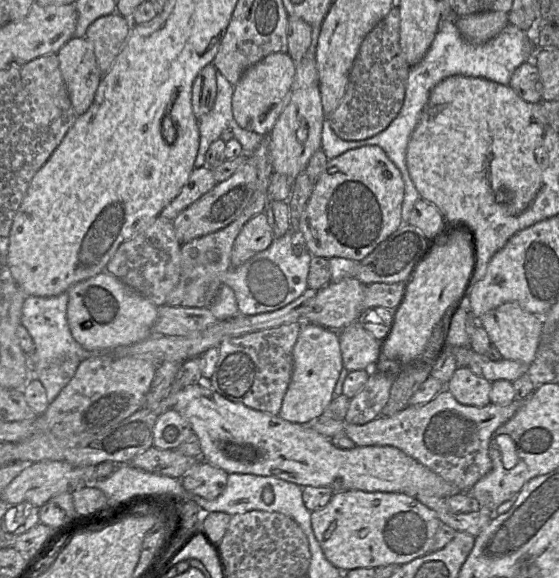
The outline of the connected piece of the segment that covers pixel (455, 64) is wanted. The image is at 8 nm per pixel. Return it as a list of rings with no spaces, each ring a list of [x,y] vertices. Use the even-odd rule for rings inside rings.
[[[442,18],[433,42],[423,59],[411,67],[405,85],[402,107],[396,118],[379,134],[360,141],[344,141],[331,129],[325,119],[322,125],[321,149],[325,156],[333,159],[344,152],[367,145],[381,147],[389,159],[399,169],[404,181],[404,199],[402,202],[402,223],[408,223],[411,211],[420,195],[414,186],[406,165],[406,152],[409,139],[413,133],[422,109],[433,88],[443,79],[453,75],[484,78],[502,85],[509,85],[514,71],[527,59],[534,59],[540,47],[536,46],[532,32],[525,32],[513,24],[508,24],[498,35],[483,44],[466,41],[455,25],[454,18]]]

